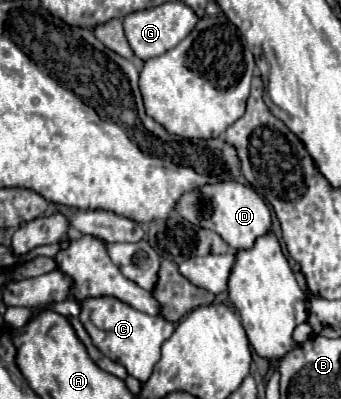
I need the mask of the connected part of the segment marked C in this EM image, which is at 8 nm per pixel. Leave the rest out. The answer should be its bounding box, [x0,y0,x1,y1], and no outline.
[80,298,174,382]

